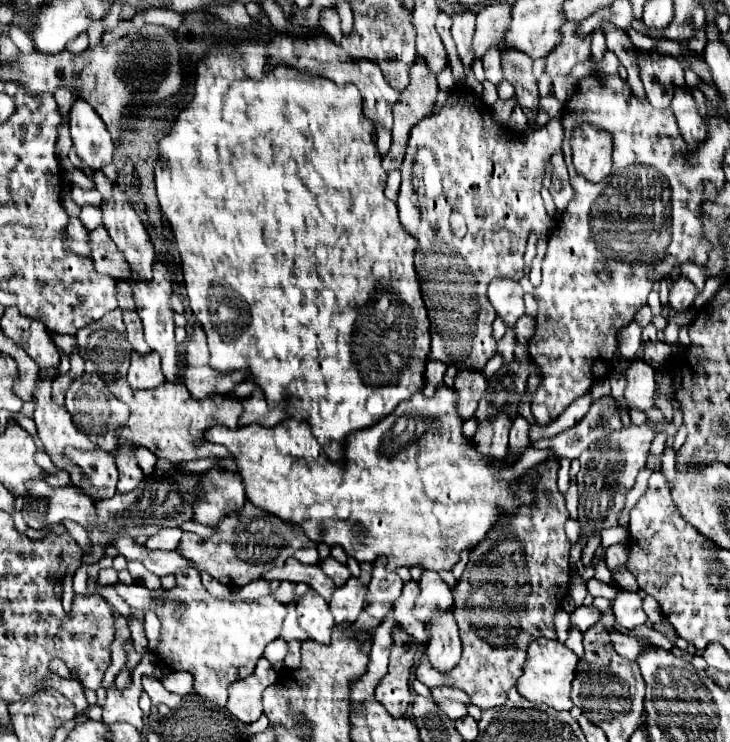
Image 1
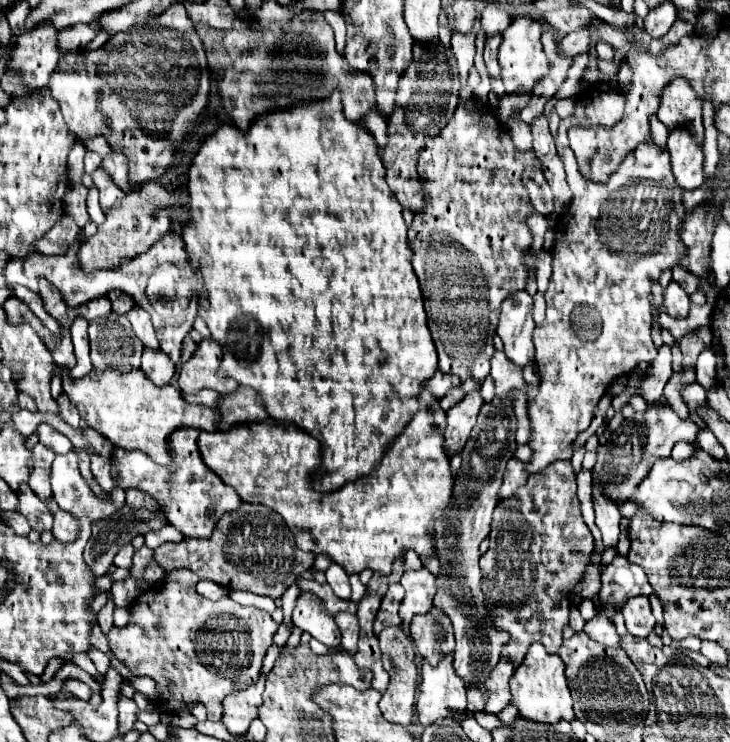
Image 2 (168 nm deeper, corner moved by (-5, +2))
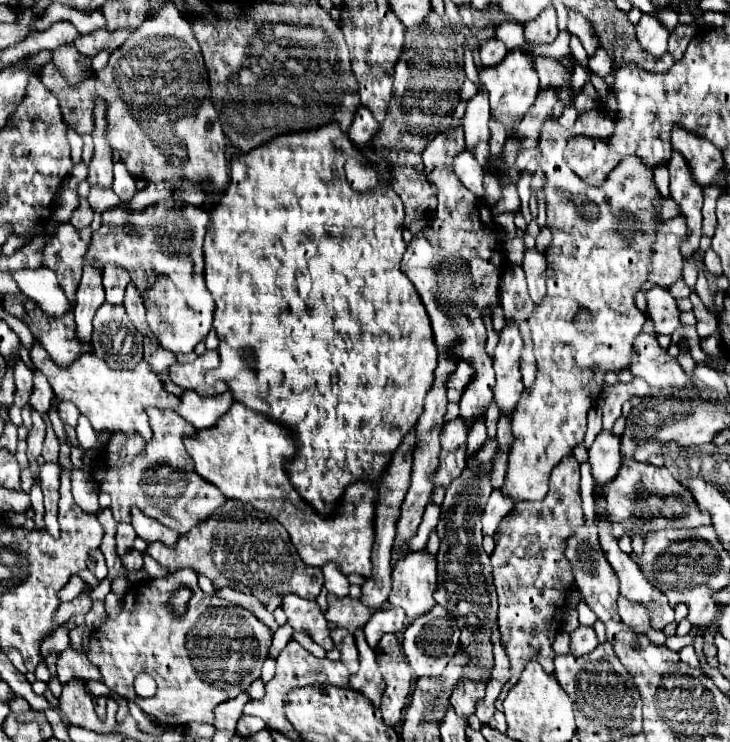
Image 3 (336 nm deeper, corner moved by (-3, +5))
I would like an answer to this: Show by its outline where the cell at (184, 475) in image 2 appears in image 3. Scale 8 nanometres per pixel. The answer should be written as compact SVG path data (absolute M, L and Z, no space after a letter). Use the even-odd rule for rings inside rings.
M148 409L148 413L154 431L152 441L144 443L138 435L112 435L106 449L92 463L92 479L102 491L110 493L110 509L116 521L130 521L130 505L136 505L148 517L156 517L162 525L184 535L222 507L226 497L218 487L196 475L192 467L184 437L196 435L196 429L172 409ZM146 445L152 447L146 449Z

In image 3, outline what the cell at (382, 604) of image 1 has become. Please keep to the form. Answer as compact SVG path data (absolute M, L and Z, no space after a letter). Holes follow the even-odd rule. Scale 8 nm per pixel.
M372 615L372 619L364 625L364 635L372 649L378 647L384 633L398 633L404 627L404 619L374 619L374 617L376 615Z

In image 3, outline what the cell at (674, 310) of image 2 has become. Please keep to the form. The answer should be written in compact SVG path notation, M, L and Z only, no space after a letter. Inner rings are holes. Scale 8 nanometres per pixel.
M652 287L646 299L648 299L646 315L650 315L652 321L656 323L658 335L670 335L680 327L680 309L668 289Z

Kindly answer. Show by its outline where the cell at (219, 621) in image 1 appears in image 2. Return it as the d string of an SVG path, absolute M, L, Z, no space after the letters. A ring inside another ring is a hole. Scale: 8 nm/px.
M174 570L174 572L170 572L170 574L164 578L162 588L142 592L142 594L136 598L134 606L130 608L130 622L128 622L124 628L112 628L112 630L108 632L108 646L110 646L112 654L114 654L114 658L118 658L118 660L132 672L132 676L148 676L148 678L152 678L152 680L156 682L158 692L160 692L160 696L158 696L156 702L160 704L160 708L162 708L166 714L188 714L188 712L192 710L192 706L194 706L196 702L200 702L200 704L204 704L206 710L208 710L208 720L218 722L218 720L222 718L222 700L224 700L228 694L238 692L238 690L242 690L242 688L248 688L250 684L254 684L254 682L258 680L264 654L266 654L266 650L272 646L272 638L274 638L274 634L276 634L276 630L278 630L278 624L270 618L268 612L258 610L258 608L254 606L236 604L230 596L224 596L222 600L218 600L218 602L206 600L204 596L198 594L196 591L198 580L200 580L200 578L191 570Z

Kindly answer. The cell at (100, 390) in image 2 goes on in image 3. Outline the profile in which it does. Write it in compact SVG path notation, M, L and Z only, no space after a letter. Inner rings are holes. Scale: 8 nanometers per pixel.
M34 343L30 351L32 363L48 377L48 383L52 385L58 401L72 401L82 415L86 415L94 427L94 431L110 431L110 433L126 433L126 435L142 435L144 441L152 439L152 429L148 423L146 407L176 407L180 405L180 399L176 395L166 393L160 377L148 369L146 361L140 361L136 369L130 371L114 371L110 369L96 353L82 355L76 359L70 367L58 367L46 349L38 343Z

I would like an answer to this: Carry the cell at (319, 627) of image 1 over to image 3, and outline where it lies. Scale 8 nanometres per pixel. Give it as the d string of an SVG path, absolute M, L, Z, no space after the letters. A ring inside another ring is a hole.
M286 595L282 601L282 609L288 617L288 623L294 631L304 631L312 637L314 643L324 647L326 651L334 649L334 641L330 637L328 621L324 619L316 601L300 599L298 595Z

